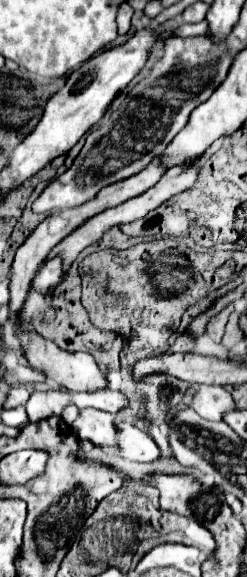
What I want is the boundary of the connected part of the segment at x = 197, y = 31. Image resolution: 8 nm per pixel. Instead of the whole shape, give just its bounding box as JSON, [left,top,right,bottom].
[176,22,208,38]

